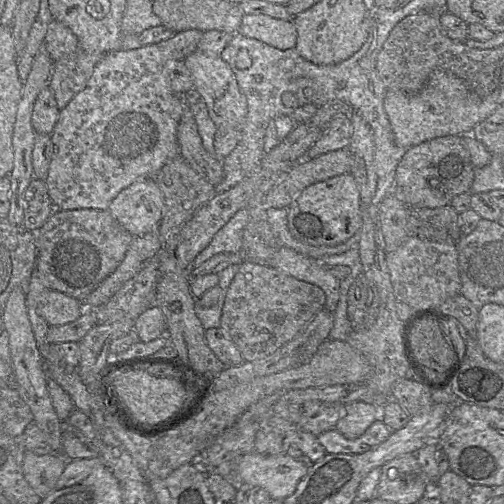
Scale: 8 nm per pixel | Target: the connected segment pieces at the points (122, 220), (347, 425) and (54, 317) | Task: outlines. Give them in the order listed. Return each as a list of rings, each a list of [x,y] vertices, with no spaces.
[[[154,178],[135,181],[111,201],[108,211],[134,238],[158,228],[164,214],[164,198]]]
[[[355,401],[344,406],[344,411],[337,421],[335,429],[347,439],[354,440],[379,419],[380,408],[362,401]]]
[[[46,290],[39,302],[39,313],[50,327],[73,322],[83,311],[81,301],[59,291]]]

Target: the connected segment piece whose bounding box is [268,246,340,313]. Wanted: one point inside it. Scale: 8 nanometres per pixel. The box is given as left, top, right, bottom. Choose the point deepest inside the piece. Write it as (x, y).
(285, 260)

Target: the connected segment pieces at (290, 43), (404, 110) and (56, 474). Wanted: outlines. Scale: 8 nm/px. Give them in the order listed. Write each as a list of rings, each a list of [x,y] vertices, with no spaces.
[[[263,14],[244,15],[238,33],[280,50],[293,48],[297,42],[297,30],[292,20],[276,19]]]
[[[444,69],[434,70],[427,84],[417,94],[408,95],[388,89],[383,99],[394,142],[405,149],[438,137],[471,134],[473,128],[490,116],[498,106],[475,94],[461,79]]]
[[[26,451],[23,457],[23,477],[42,499],[57,490],[57,481],[64,471],[67,459],[62,454],[38,455]]]

